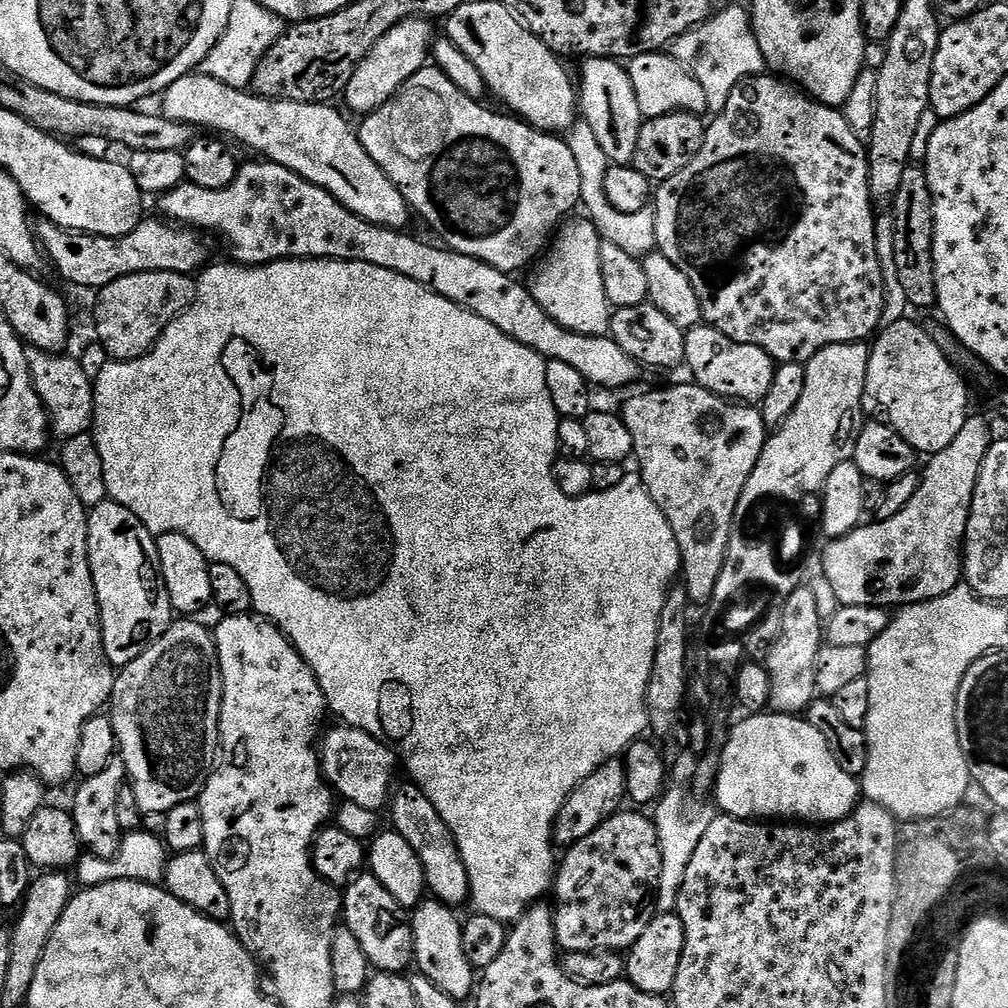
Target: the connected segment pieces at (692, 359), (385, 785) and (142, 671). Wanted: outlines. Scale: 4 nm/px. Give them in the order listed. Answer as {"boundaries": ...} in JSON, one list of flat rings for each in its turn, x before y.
{"boundaries":[[[697,326,685,331,684,364,692,371,691,379,700,387,709,388,715,396,723,396,725,400,743,402,753,406,759,405,766,398,770,390,770,382,774,382,774,374,778,367,777,361,773,360,770,354,766,354,766,350,758,346,734,342,726,338,726,334,722,334,717,328,711,326]],[[336,726,328,733,323,733,318,744,320,770,328,781,333,793,339,794,344,800,355,802,362,810,379,813,380,807,389,803,394,791,392,779,398,772,398,757,383,740,374,738,357,728]],[[176,618,172,624,152,643,145,652,134,662,116,672,116,681,112,687,112,699,110,701,110,719,114,726,114,734,118,745,119,759,123,760,128,771,128,780,133,788,134,796,140,807,141,813,168,812,174,806,195,801,200,791,206,786,208,775,216,762,216,754,220,743,220,707,222,706,222,674,220,673,220,659,216,653,216,637,204,624,199,624,196,618]]]}

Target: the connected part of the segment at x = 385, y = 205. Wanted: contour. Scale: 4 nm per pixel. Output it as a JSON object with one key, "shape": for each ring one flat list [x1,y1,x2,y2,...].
{"shape":[[199,74,178,78,178,82,164,89,162,95,166,119,192,124,197,130,211,130,223,134,229,141,237,140,253,148,265,161,281,164,306,178,306,182,326,190,346,206,346,210,358,214,358,218,366,222,401,230,409,227,410,209,406,198,402,198,398,186,386,178,382,166,366,154,357,129,344,121,345,113,332,108,336,106,331,103,268,100,251,91,226,86,226,82,218,82,218,78]]}

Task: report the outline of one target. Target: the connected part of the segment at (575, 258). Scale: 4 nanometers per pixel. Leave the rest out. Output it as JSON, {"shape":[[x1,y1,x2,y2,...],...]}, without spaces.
{"shape":[[587,218,571,220,556,229,550,243,527,273,526,283,534,302,538,302,558,326,587,336,606,336,612,327,613,309,606,298,606,286,602,286,600,232]]}

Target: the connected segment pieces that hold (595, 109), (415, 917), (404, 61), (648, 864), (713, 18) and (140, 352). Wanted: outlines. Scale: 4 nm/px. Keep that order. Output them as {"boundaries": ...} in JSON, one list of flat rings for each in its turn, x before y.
{"boundaries":[[[590,56,583,61,578,76,578,112,583,123,594,130,594,138,598,138,598,146,602,146,602,154,606,154,609,165,628,166,634,158,634,146,638,146,638,130,642,130,645,117,638,110,638,97,634,95,634,85,630,82,627,67,621,61,611,60,608,56]],[[425,898,417,908,411,909,410,923,414,938,414,968,421,972,438,990,448,994,457,1002,471,997,474,992,474,969,462,948,462,920,448,905,435,898]],[[411,16,408,20,400,20,394,30,382,34,378,42,362,58,358,70,354,70,354,78,345,86,342,93,342,100,348,103,347,111,367,114,377,112,386,102,396,97,396,91,403,86,407,80,414,78,418,70,422,70,429,63,430,49,434,43,432,36,433,21,428,18]],[[621,810,615,812,610,819,602,822,598,826,598,830,594,830,592,834,586,834,586,838,582,838,577,844,571,845,567,849,568,852,564,856,564,861,559,861,558,867,554,872,554,892,556,888,556,904,554,903,554,934,556,935,556,943,564,952,618,952,623,953,625,950,634,946,634,942,638,942,638,938,642,938,642,930,646,930,646,926,654,915,654,901,656,899,656,890,660,887,660,875,662,874,662,854,660,853,660,843,658,842,658,834,656,833,657,825,652,824,643,816,643,811,632,810,636,812,627,812]],[[747,7,724,8,713,11,708,20,697,28,690,29,682,34,670,45,670,54,698,82,704,84,708,95,708,106,713,113,721,112,726,106,726,98,748,76,758,76,765,71,764,55,758,46,758,38,752,29,752,18]],[[139,272,138,274,130,274,118,278,114,282,110,282,104,288,99,289,95,293,96,296,96,336,95,339,106,350,106,354,112,360,137,360,139,356,145,356,158,342,158,338,166,330,166,326,170,326,170,322,174,322,174,318,178,318,184,311,192,305,193,298,196,297,196,280,191,275,182,272]]]}

